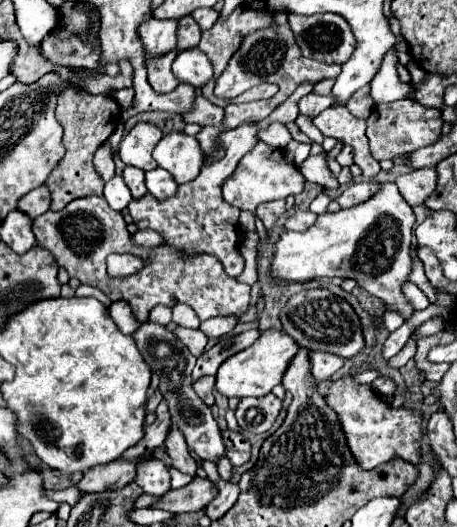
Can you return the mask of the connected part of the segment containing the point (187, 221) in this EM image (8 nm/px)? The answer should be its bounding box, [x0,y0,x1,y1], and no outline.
[128,120,258,276]

